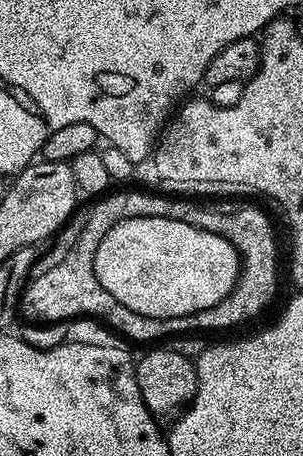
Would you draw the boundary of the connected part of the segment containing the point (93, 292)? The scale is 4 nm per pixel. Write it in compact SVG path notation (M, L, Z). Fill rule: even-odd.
M118 187L113 191L97 198L90 209L90 214L86 217L86 222L82 225L82 230L74 237L74 242L70 245L66 257L62 257L47 273L31 276L28 284L22 291L20 302L20 313L23 318L31 317L34 321L70 321L73 317L95 317L98 321L103 321L106 325L111 325L122 337L127 337L130 341L150 341L146 343L158 343L161 337L170 337L173 333L186 333L189 329L234 329L237 325L242 325L245 321L250 321L253 317L258 317L270 305L270 300L274 297L274 292L278 289L278 237L274 234L274 225L270 222L270 217L262 209L257 209L257 204L246 203L243 209L223 209L219 214L211 217L211 229L216 229L216 235L225 237L236 247L238 256L242 263L242 271L238 276L238 283L234 286L233 293L229 293L216 307L205 309L195 313L193 317L177 317L167 321L157 321L144 315L136 315L136 311L128 311L124 303L119 303L117 299L112 299L104 287L100 287L100 279L96 279L94 270L94 256L96 247L100 247L100 239L108 235L108 231L124 219L136 219L137 217L171 217L180 219L184 223L190 223L192 209L195 202L190 199L183 199L181 196L171 196L171 201L165 197L167 194L149 193L146 189L130 189L134 187Z

